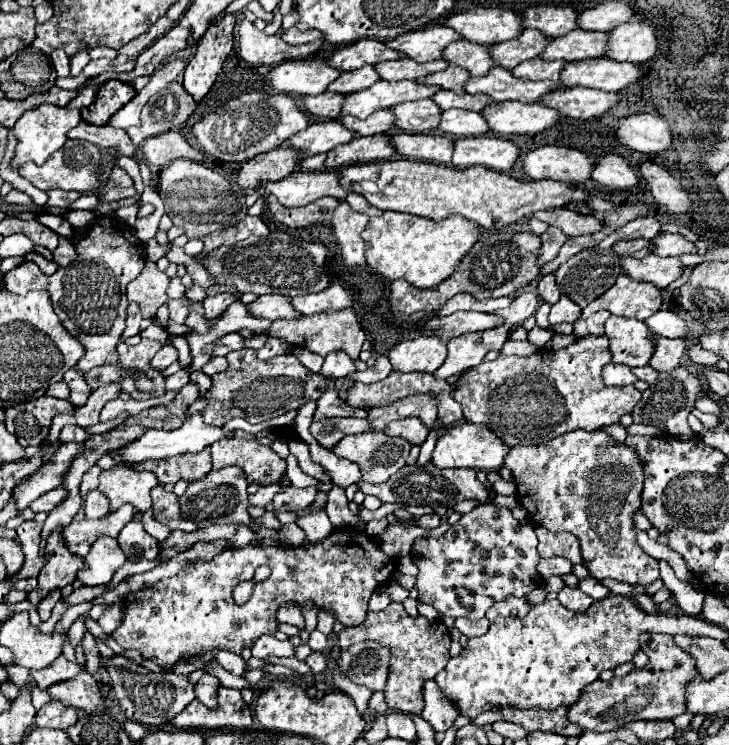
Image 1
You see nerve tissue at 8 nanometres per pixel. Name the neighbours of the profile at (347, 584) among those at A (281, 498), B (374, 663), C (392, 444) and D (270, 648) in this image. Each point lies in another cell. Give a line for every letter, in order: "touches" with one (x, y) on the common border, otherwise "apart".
A: apart
B: apart
C: apart
D: touches (259, 637)

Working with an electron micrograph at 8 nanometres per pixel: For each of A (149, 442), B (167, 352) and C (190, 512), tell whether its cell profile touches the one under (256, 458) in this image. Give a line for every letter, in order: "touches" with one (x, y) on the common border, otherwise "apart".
A: touches (218, 439)
B: apart
C: touches (237, 467)

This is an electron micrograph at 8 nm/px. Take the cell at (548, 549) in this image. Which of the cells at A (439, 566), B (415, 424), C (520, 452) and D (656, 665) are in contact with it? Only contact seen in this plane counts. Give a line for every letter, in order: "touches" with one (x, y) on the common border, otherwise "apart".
A: touches (538, 543)
B: apart
C: touches (566, 532)
D: apart

